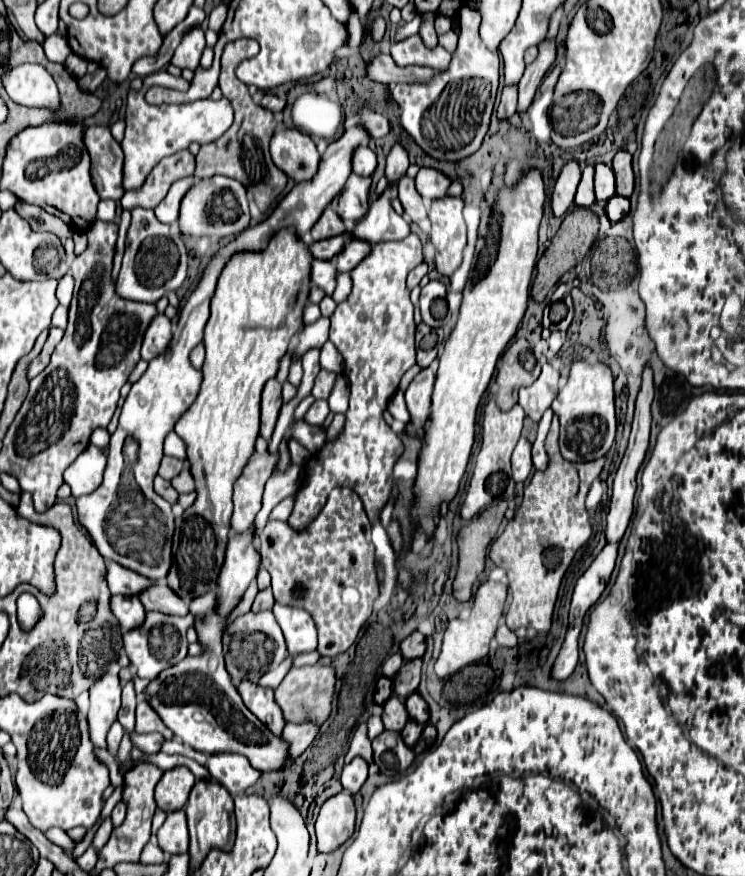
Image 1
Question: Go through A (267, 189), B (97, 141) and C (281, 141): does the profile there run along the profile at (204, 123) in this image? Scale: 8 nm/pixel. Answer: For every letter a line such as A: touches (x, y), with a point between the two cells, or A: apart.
A: touches (229, 126)
B: touches (122, 166)
C: apart

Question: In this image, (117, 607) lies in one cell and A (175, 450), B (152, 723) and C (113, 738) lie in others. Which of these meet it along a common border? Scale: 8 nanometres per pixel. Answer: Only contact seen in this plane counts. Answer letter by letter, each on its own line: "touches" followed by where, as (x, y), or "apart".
A: apart
B: apart
C: apart

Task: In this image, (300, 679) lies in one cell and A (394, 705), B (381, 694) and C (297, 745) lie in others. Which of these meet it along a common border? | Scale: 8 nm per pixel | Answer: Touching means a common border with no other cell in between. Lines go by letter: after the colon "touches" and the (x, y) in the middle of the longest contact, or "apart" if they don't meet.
A: apart
B: apart
C: touches (304, 721)

